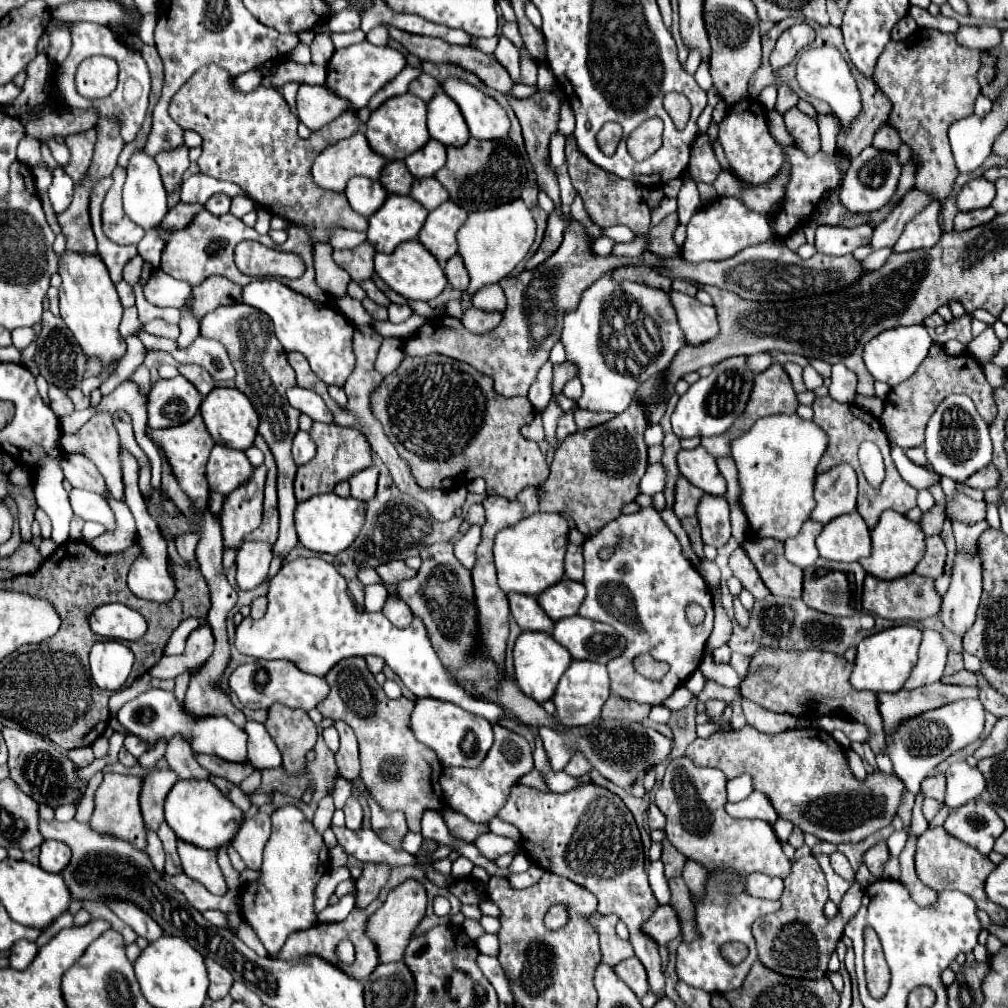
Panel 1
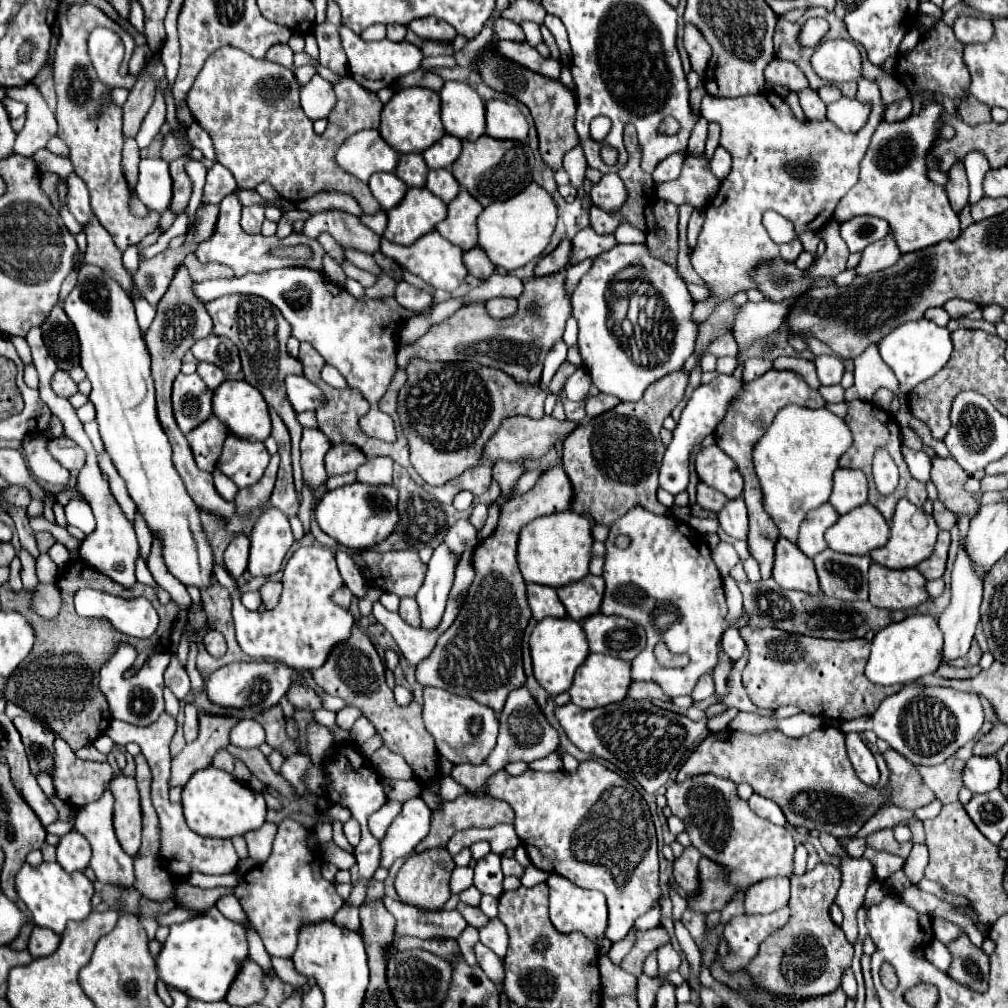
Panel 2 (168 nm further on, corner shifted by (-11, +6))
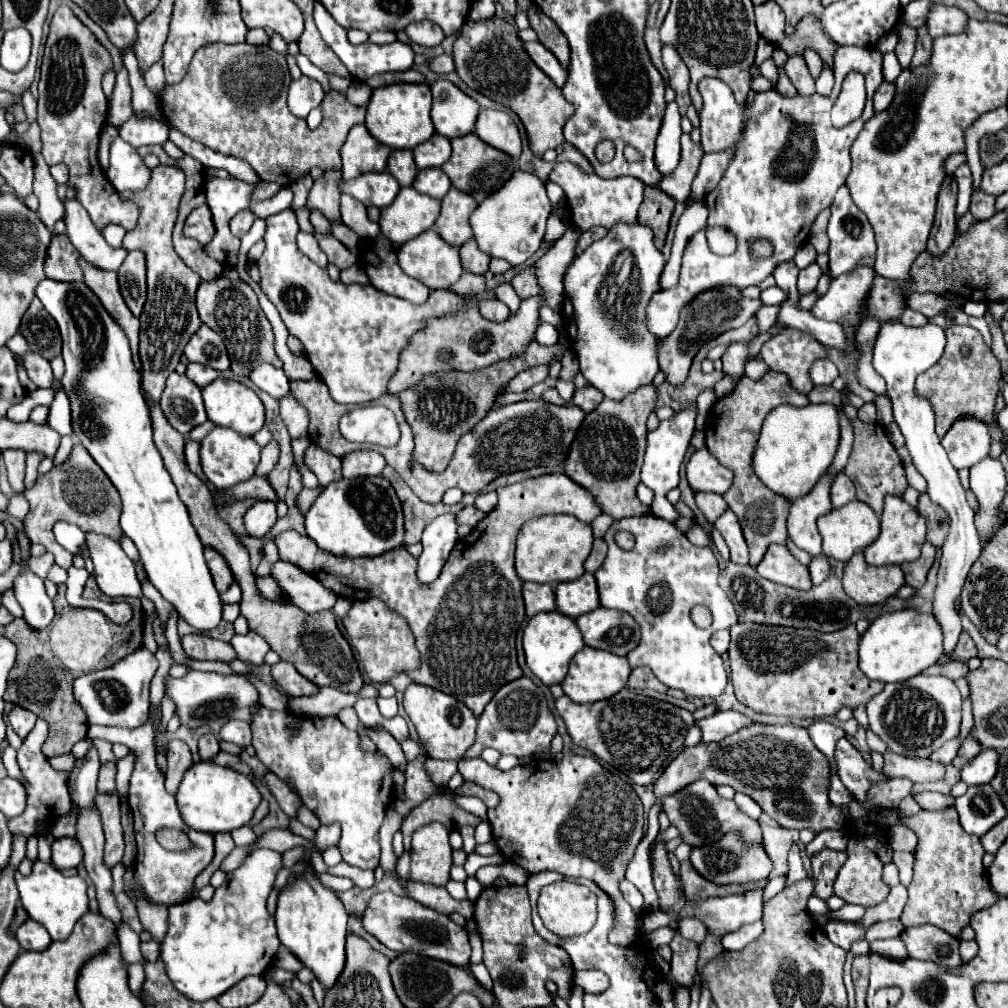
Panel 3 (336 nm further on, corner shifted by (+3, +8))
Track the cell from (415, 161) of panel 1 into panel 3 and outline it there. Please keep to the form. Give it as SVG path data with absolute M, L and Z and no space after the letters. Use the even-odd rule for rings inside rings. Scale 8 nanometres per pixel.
M434 133L428 141L420 143L414 149L414 161L418 169L428 169L428 167L440 167L446 163L450 157L450 139Z

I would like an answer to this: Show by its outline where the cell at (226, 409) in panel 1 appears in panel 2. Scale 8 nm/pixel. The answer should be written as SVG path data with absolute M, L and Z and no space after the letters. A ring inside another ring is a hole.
M228 379L214 391L214 415L230 429L230 433L234 433L236 437L242 437L242 439L266 441L266 437L272 431L268 405L266 405L262 393L246 381L230 381Z

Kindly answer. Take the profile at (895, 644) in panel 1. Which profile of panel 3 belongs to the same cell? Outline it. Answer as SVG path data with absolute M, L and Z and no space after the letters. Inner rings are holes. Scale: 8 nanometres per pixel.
M902 609L882 613L870 623L870 627L860 639L860 669L868 679L874 681L904 681L934 665L942 653L942 631L936 619L932 619L932 613Z

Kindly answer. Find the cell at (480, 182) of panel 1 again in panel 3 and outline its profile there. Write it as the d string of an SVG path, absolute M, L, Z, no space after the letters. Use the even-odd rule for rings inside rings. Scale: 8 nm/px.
M474 133L452 139L452 155L442 165L442 171L448 175L452 185L456 189L468 193L470 197L474 197L476 203L480 203L488 195L496 193L498 189L502 189L504 183L512 177L514 169L516 169L516 161L510 155L506 155L504 151L500 151L496 147L490 147L488 143L480 141Z

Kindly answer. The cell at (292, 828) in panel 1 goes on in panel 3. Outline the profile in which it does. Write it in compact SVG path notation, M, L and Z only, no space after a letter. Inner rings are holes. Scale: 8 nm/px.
M256 849L236 871L228 873L224 885L220 885L220 887L216 889L214 899L212 899L210 903L202 901L200 897L194 897L192 901L182 901L182 903L176 903L176 905L170 905L170 907L168 907L168 931L166 931L166 935L164 935L162 943L160 943L160 959L162 959L164 967L166 967L166 975L170 977L170 981L174 983L174 987L176 987L182 995L186 995L186 997L192 999L192 1001L216 999L216 997L220 997L226 989L230 989L232 985L236 985L240 979L244 979L244 977L248 977L248 975L262 975L264 969L266 969L268 965L272 965L272 959L274 959L274 955L278 953L278 935L276 935L274 917L272 917L272 915L268 913L268 909L266 909L266 899L268 899L270 891L274 889L276 875L278 875L280 869L282 869L282 853L272 851L272 849Z

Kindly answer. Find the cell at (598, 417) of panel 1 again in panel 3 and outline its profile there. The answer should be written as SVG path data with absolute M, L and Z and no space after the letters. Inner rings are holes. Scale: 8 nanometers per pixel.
M584 387L584 389L578 389L576 393L574 393L574 399L572 399L572 403L576 405L576 407L580 407L582 411L594 411L600 403L602 403L602 399L604 399L604 393L600 393L600 391L596 391L594 387Z

